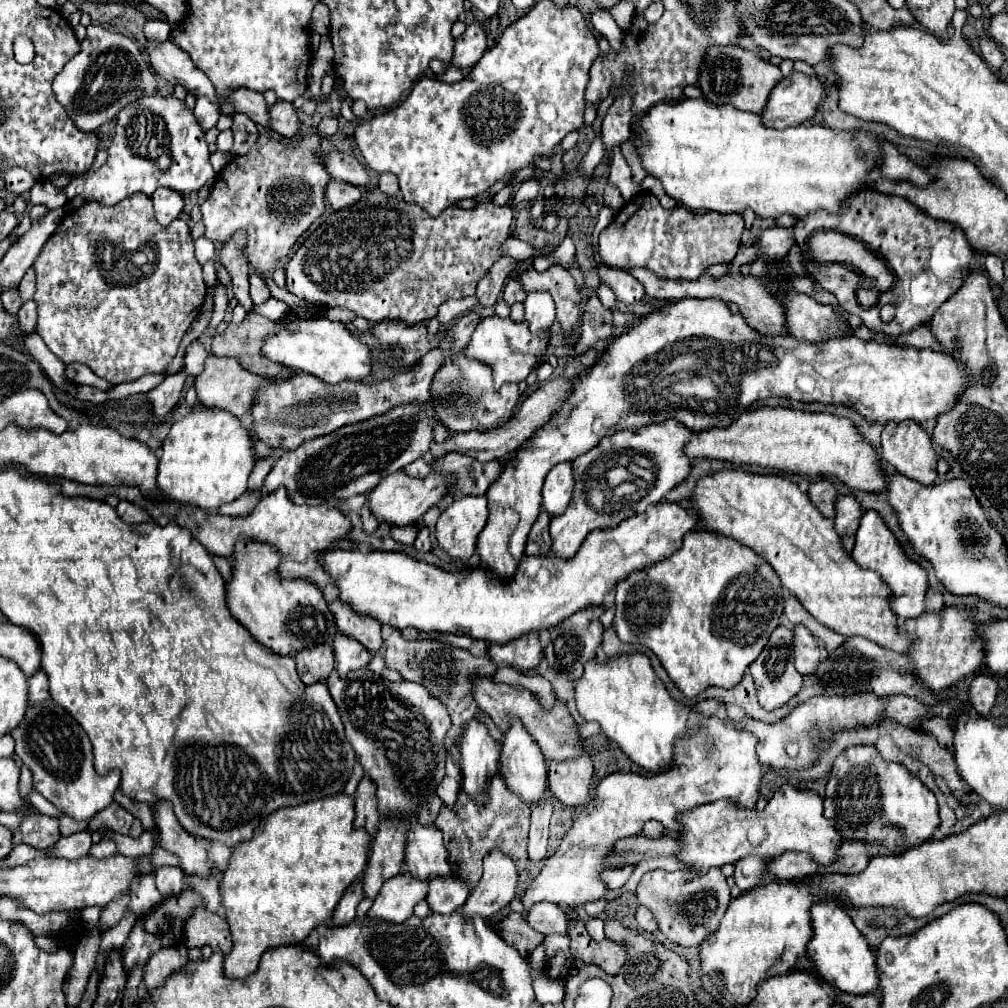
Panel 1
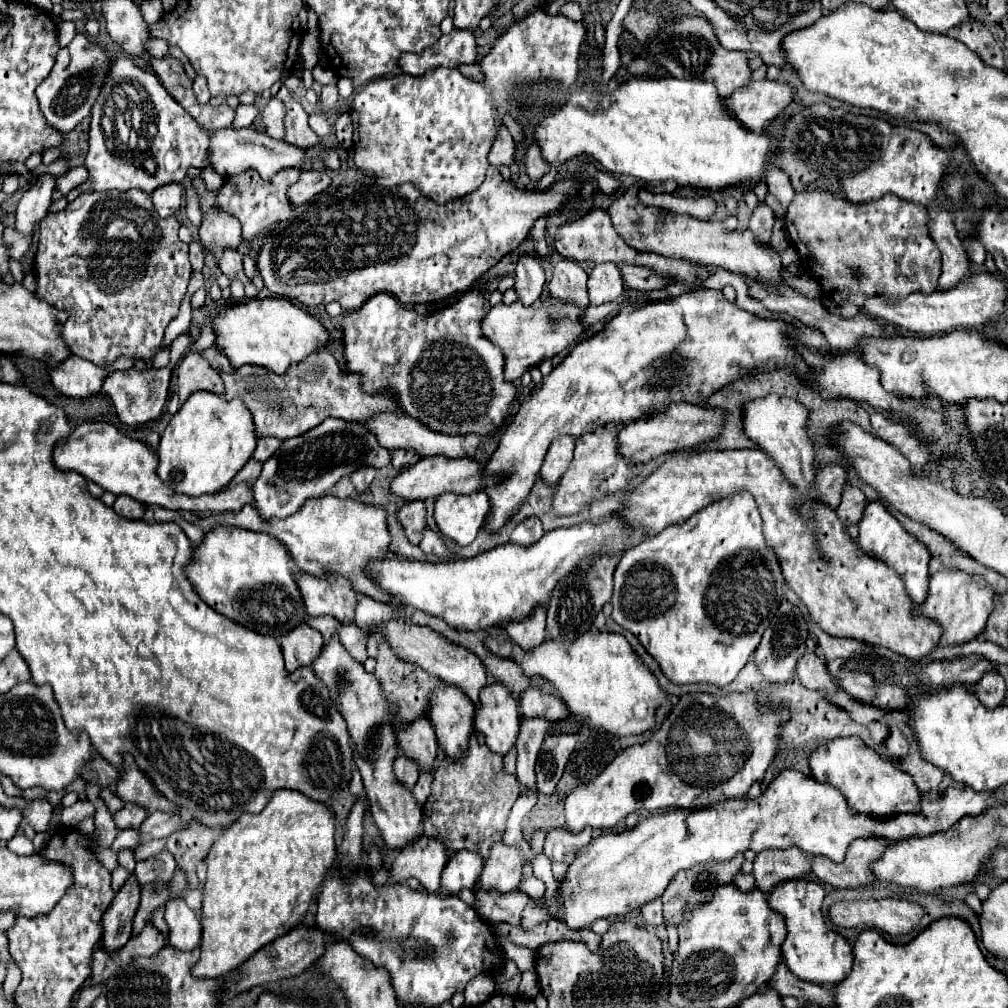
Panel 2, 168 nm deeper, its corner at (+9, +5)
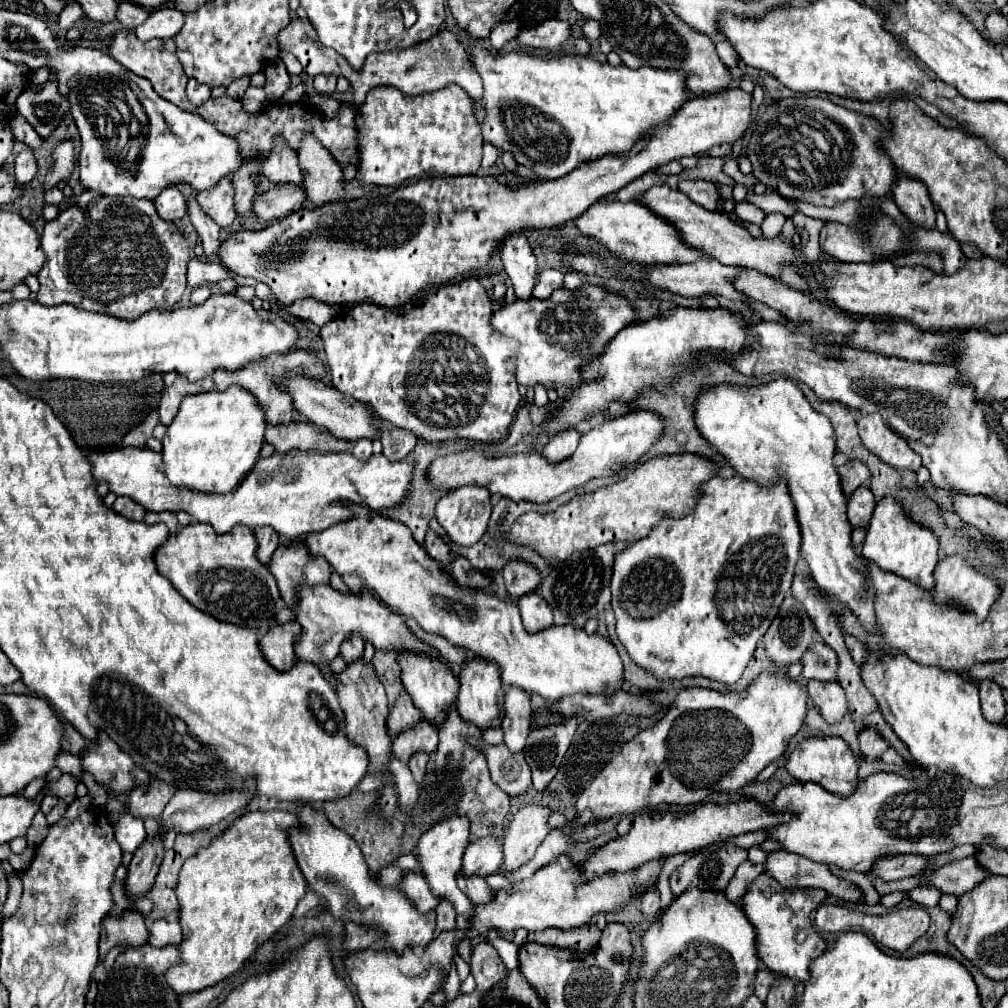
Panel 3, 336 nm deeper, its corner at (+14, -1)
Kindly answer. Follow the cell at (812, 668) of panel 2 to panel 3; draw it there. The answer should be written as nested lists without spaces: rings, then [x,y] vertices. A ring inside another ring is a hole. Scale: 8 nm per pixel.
[[[808,682],[808,694],[814,706],[820,710],[826,722],[834,724],[844,718],[848,712],[848,700],[846,692],[840,686],[840,682]]]

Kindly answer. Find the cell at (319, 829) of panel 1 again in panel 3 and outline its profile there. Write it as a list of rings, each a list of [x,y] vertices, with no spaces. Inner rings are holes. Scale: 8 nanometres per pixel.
[[[246,812],[238,816],[222,836],[214,838],[208,848],[198,850],[196,856],[184,862],[176,886],[176,896],[180,904],[178,920],[184,938],[178,946],[180,962],[166,970],[166,980],[178,996],[200,992],[240,970],[244,962],[254,956],[258,946],[270,940],[292,918],[298,900],[306,892],[306,880],[286,840],[286,832],[290,826],[294,826],[294,822],[298,820],[290,812]]]

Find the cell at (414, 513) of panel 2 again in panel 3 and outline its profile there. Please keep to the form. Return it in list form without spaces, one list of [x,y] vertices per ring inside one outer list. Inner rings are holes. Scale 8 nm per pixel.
[[[428,530],[428,534],[424,539],[424,547],[426,552],[434,558],[434,560],[438,560],[438,562],[442,562],[442,564],[448,564],[448,562],[452,562],[454,560],[454,554],[450,552],[450,548],[448,548],[448,544],[444,542],[440,542],[442,539],[438,534],[434,532],[434,530]]]

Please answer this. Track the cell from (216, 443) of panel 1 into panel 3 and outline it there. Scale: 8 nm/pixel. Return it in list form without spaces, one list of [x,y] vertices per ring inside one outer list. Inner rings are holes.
[[[228,386],[224,392],[212,390],[212,392],[204,392],[204,394],[186,396],[162,440],[162,444],[164,444],[162,456],[164,456],[168,480],[174,486],[186,486],[186,488],[198,490],[198,492],[228,494],[254,468],[254,464],[260,456],[262,444],[264,444],[264,430],[266,430],[266,414],[264,414],[262,406],[254,398],[254,394],[250,394],[248,390],[244,390],[240,386]]]

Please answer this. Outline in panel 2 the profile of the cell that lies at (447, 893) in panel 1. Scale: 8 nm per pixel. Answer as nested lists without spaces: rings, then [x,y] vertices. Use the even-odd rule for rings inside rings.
[[[457,852],[449,858],[441,874],[441,890],[447,894],[457,894],[463,888],[473,888],[483,868],[483,858],[473,852]]]

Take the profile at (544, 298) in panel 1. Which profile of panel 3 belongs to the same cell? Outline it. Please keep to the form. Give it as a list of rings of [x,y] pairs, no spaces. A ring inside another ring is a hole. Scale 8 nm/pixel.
[[[522,232],[510,234],[502,238],[500,258],[504,262],[504,270],[512,280],[514,292],[520,300],[528,300],[532,296],[532,288],[538,278],[538,262],[532,254],[532,248]]]

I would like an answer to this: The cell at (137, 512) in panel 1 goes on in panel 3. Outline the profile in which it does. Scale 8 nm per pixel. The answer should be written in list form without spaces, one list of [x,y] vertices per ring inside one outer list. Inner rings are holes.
[[[118,496],[112,508],[130,520],[144,520],[144,514],[146,514],[146,510],[142,510],[142,506],[138,506],[138,502],[134,502],[126,496]]]

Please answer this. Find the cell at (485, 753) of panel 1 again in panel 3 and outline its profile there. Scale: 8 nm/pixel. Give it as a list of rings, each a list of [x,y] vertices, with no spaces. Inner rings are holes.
[[[400,650],[400,652],[396,652],[396,658],[402,668],[402,684],[408,690],[408,694],[412,696],[414,706],[418,706],[418,710],[424,714],[424,718],[430,718],[430,722],[440,726],[444,722],[442,710],[446,710],[446,706],[454,706],[456,696],[458,696],[458,688],[460,688],[458,678],[454,676],[452,668],[448,666],[446,660],[434,658],[424,652]]]

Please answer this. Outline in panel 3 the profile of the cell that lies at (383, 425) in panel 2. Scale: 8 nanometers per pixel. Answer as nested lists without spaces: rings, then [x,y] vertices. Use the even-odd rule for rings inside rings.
[[[288,374],[288,376],[276,376],[276,378],[274,378],[274,384],[276,384],[280,390],[284,390],[284,392],[290,394],[294,408],[296,408],[304,418],[308,418],[310,422],[314,422],[314,424],[320,426],[320,428],[330,430],[330,432],[336,434],[338,438],[356,442],[356,440],[360,440],[360,438],[376,438],[376,436],[380,436],[380,430],[376,430],[376,428],[372,426],[372,420],[374,420],[376,416],[374,416],[362,402],[358,402],[358,400],[354,400],[354,398],[342,394],[342,392],[336,390],[334,386],[326,386],[326,384],[320,382],[320,380],[312,380],[312,378],[308,378],[308,376],[300,376],[300,374],[296,374],[296,376],[292,376],[292,374]]]

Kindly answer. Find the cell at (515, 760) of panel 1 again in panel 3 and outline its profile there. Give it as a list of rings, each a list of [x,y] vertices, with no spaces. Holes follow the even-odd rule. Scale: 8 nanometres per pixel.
[[[474,654],[468,656],[466,666],[462,666],[460,674],[460,692],[458,692],[458,700],[456,700],[456,710],[458,714],[466,720],[476,724],[480,730],[492,728],[492,726],[500,726],[502,724],[502,700],[504,700],[504,690],[502,690],[502,680],[500,680],[500,672],[498,666],[494,666],[494,662],[486,662],[484,658],[478,658]]]

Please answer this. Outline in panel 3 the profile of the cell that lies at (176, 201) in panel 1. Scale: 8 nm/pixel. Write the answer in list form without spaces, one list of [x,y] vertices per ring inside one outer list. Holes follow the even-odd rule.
[[[170,186],[166,190],[162,190],[162,194],[154,200],[158,216],[162,220],[180,220],[186,214],[186,200],[182,196],[182,192],[176,186]]]

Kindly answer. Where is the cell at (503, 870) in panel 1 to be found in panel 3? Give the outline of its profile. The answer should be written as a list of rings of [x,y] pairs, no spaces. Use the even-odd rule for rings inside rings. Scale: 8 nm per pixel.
[[[542,804],[524,806],[514,814],[504,836],[504,864],[500,868],[502,872],[516,870],[534,856],[536,848],[552,832],[548,826],[550,816],[552,808]]]

